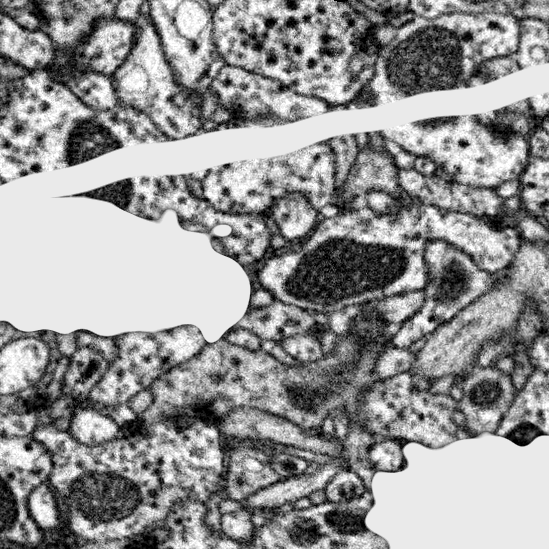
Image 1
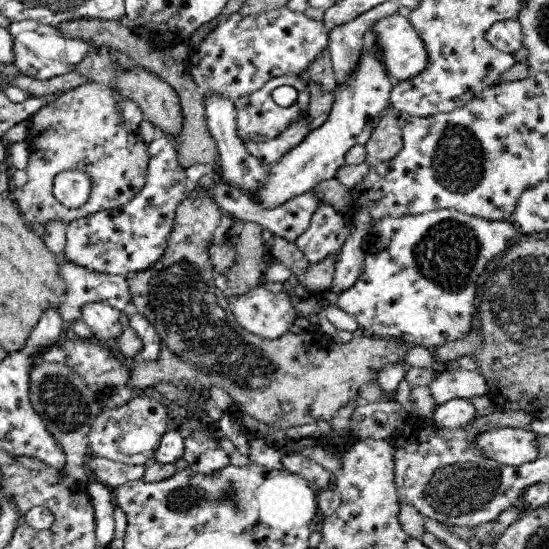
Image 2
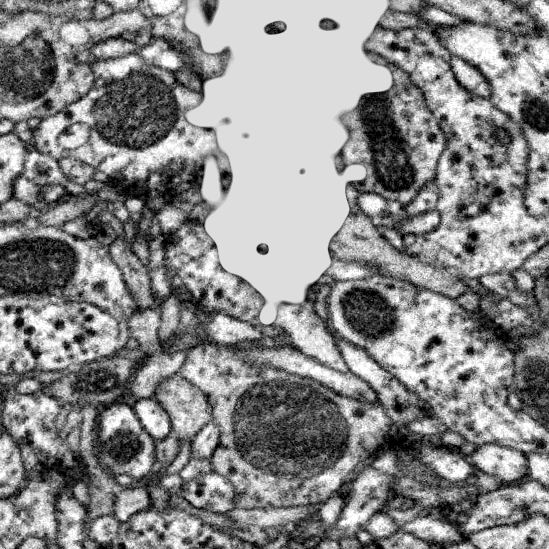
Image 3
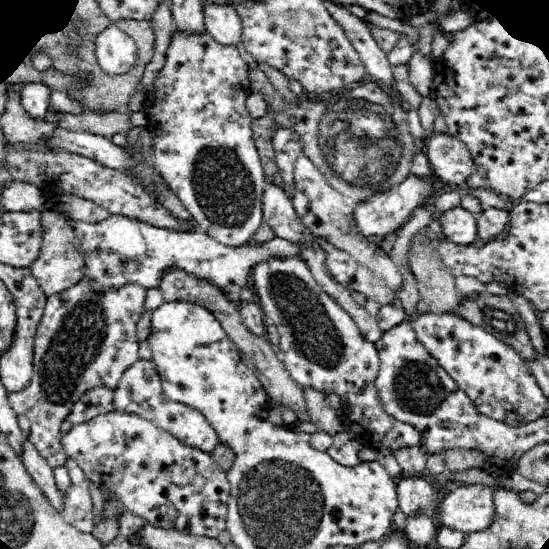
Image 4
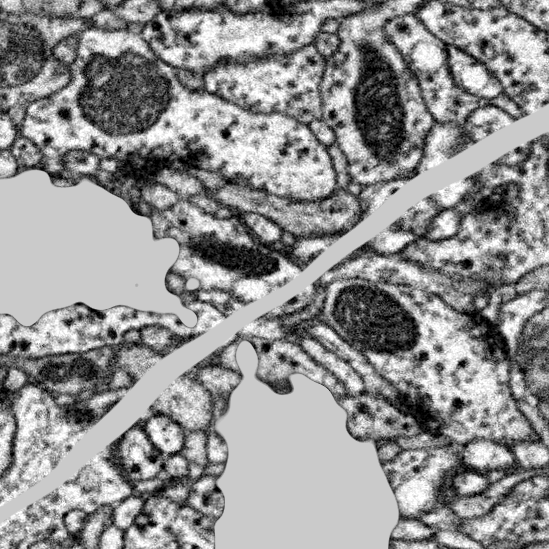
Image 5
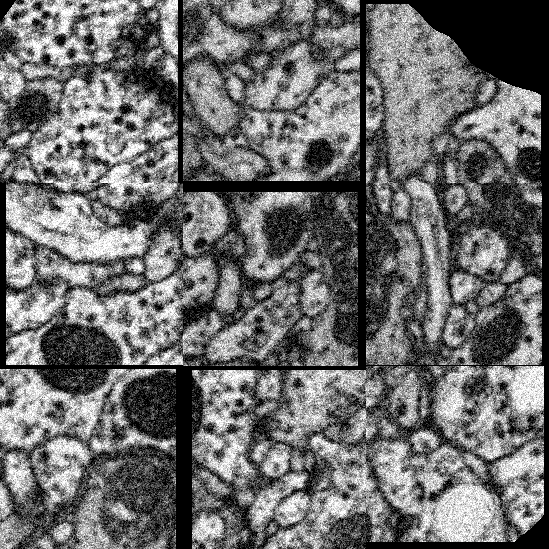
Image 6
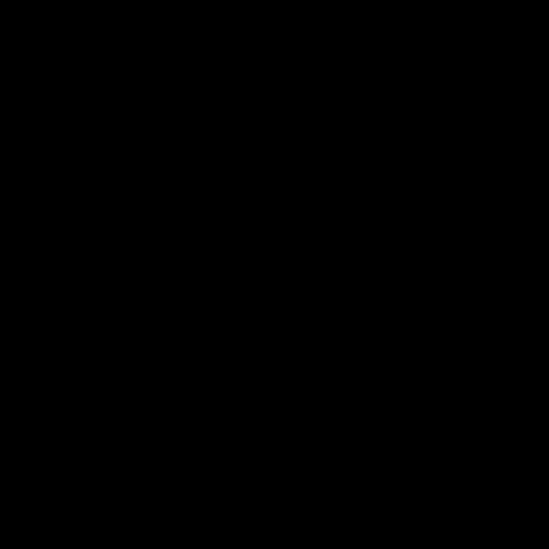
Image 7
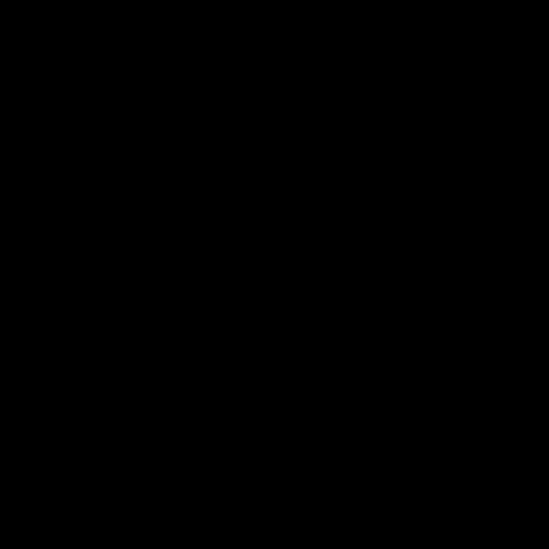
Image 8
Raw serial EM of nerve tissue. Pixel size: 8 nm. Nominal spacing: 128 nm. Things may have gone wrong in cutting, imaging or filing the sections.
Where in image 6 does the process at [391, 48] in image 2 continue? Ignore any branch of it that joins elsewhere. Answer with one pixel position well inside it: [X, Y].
[16, 261]

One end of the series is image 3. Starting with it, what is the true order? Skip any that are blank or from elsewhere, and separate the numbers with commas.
3, 5, 4, 1, 6, 2

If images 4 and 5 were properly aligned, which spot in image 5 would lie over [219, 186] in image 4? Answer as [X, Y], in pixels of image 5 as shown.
[377, 316]

